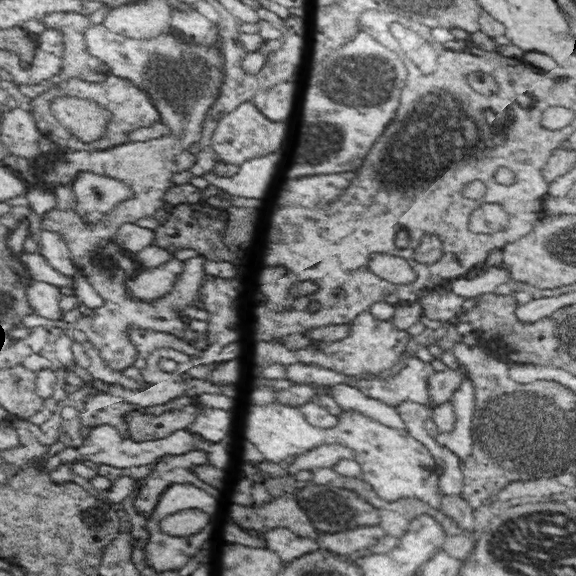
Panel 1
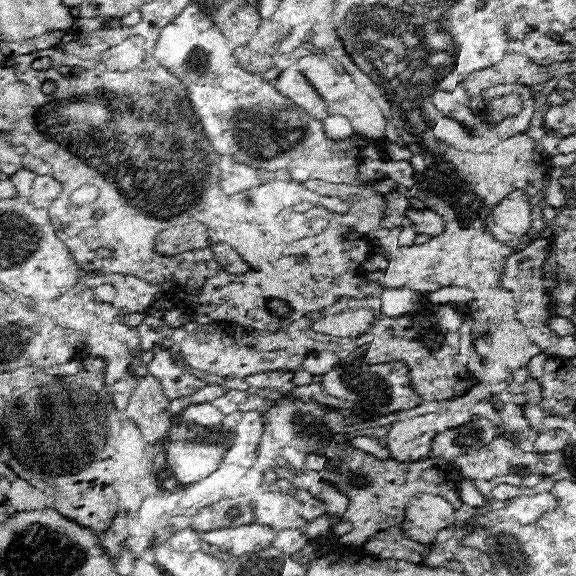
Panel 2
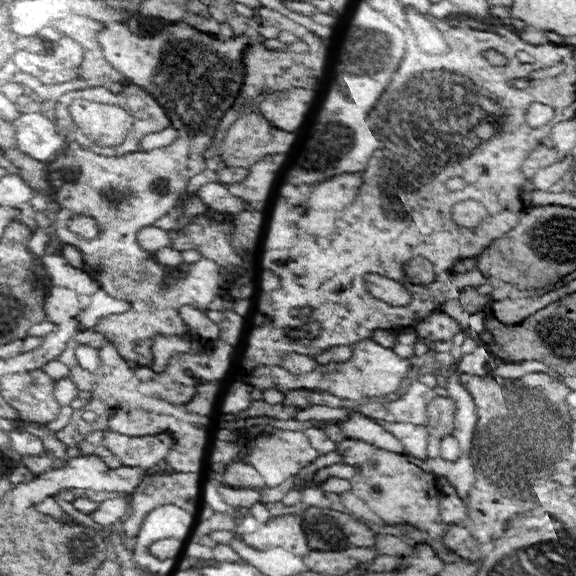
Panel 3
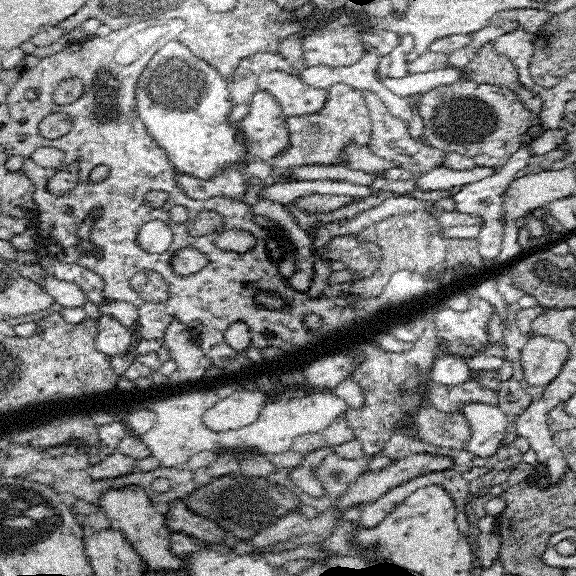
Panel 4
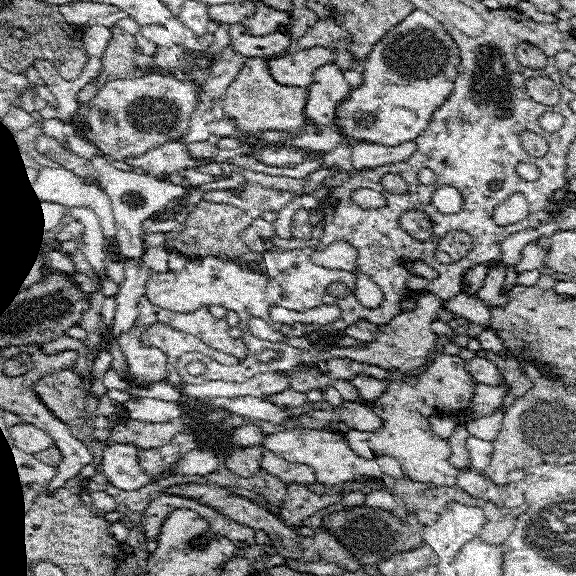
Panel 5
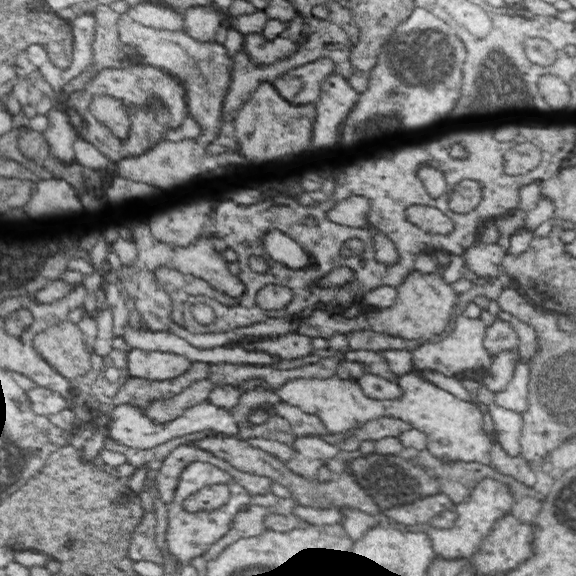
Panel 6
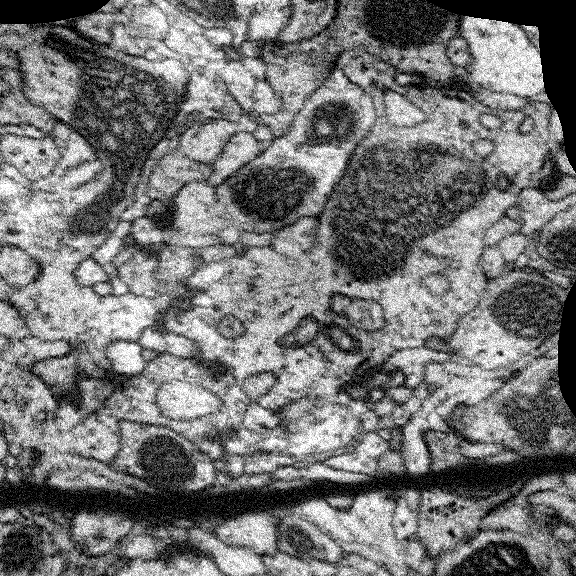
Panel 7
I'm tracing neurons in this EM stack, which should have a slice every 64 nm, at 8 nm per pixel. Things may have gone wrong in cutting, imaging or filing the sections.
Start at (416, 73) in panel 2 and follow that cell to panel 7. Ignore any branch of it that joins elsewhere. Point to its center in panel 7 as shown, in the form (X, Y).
(123, 105)

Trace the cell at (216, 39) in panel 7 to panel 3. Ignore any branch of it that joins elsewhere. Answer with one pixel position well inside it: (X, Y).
(307, 9)

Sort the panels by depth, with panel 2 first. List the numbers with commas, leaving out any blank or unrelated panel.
2, 7, 3, 1, 6, 5, 4

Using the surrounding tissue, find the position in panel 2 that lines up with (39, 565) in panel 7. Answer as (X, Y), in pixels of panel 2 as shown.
(487, 560)

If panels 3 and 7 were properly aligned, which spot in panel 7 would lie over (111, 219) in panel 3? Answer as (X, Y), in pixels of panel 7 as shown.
(45, 259)

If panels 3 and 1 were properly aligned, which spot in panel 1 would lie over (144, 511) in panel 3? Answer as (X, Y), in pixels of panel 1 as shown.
(160, 485)

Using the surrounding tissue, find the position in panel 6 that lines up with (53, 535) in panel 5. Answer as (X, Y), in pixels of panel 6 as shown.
(69, 499)

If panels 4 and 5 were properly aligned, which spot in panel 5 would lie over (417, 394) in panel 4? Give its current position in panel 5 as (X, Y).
(190, 431)

